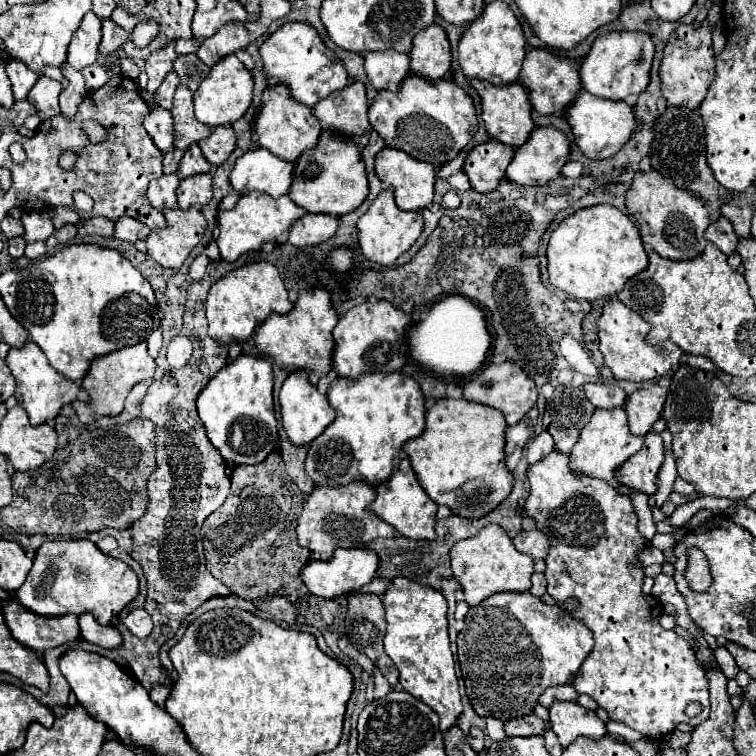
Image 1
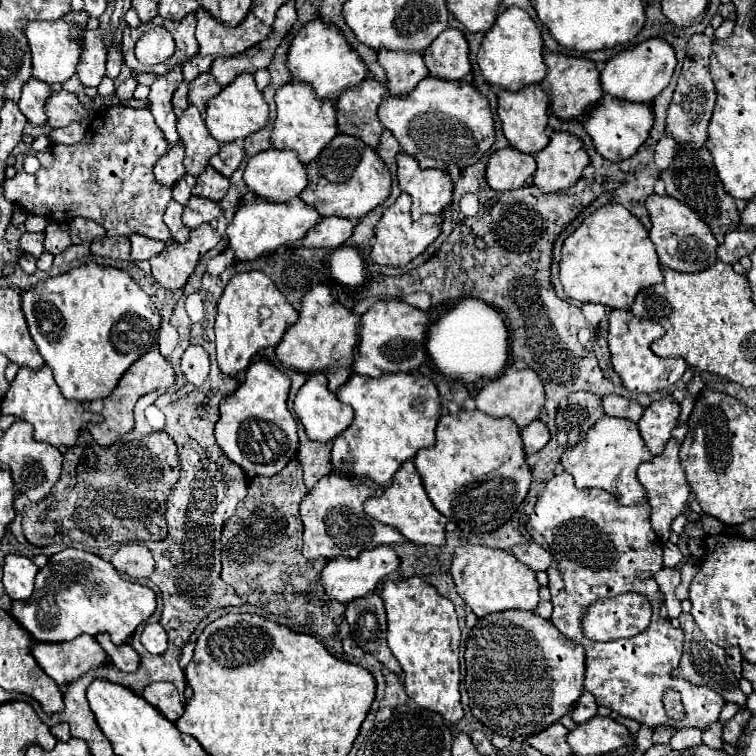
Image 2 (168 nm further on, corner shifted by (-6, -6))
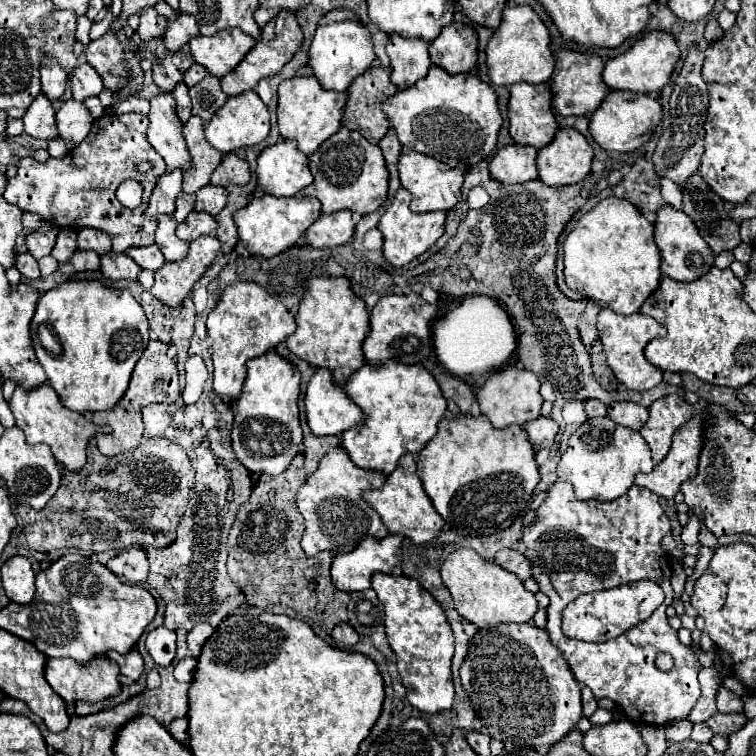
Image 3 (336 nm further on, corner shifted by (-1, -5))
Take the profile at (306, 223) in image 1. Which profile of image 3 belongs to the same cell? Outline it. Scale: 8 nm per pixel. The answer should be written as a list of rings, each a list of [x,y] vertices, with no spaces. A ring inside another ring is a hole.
[[[338,211],[332,215],[322,215],[306,231],[306,241],[312,247],[336,247],[344,245],[354,235],[354,219],[350,211]]]

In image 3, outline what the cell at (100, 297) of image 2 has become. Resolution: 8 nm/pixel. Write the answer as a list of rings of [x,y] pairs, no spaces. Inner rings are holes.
[[[64,281],[54,289],[40,295],[36,313],[30,323],[30,335],[36,349],[36,357],[44,367],[50,385],[58,393],[64,407],[86,411],[108,411],[124,395],[130,373],[136,361],[142,357],[150,341],[150,323],[140,303],[132,297],[130,289],[112,289],[100,281]]]

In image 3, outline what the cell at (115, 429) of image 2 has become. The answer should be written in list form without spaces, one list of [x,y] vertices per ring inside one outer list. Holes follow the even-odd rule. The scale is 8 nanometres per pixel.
[[[150,341],[150,345],[146,347],[146,351],[142,353],[142,357],[138,359],[132,377],[130,377],[130,385],[124,393],[124,397],[118,401],[118,405],[110,411],[96,411],[92,413],[92,421],[98,425],[110,425],[112,433],[98,433],[96,435],[96,445],[100,449],[102,455],[118,455],[122,451],[134,449],[140,443],[144,425],[142,425],[142,415],[140,409],[148,403],[174,403],[180,397],[180,387],[178,387],[178,369],[174,359],[170,359],[166,355],[168,345],[162,341]]]

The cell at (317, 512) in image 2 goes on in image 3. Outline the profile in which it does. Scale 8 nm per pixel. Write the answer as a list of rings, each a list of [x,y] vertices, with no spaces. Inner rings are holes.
[[[330,451],[330,455],[324,455],[318,463],[318,469],[314,475],[306,479],[306,483],[300,487],[296,505],[298,511],[304,517],[304,537],[302,537],[302,549],[306,557],[318,555],[320,551],[328,551],[332,555],[338,553],[350,553],[360,541],[366,537],[384,539],[388,535],[386,525],[378,517],[378,513],[372,511],[372,507],[362,499],[362,493],[366,489],[382,487],[386,481],[386,475],[378,471],[362,471],[358,469],[346,451]]]

